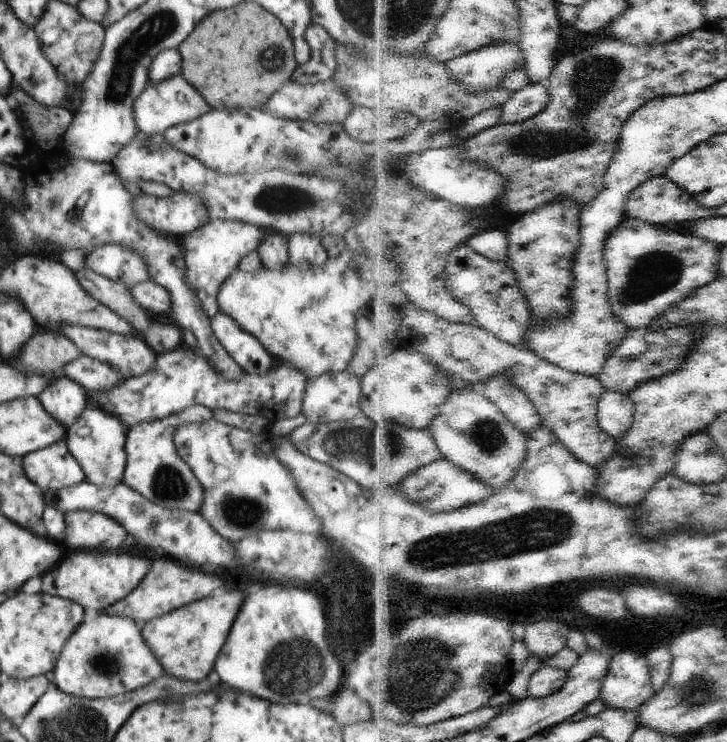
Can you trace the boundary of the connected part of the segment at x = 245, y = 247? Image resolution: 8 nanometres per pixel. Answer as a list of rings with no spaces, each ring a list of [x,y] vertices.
[[[218,218],[216,220],[210,219],[193,233],[178,238],[178,244],[182,246],[182,256],[186,258],[188,284],[200,296],[200,304],[208,316],[214,316],[214,312],[218,312],[216,294],[218,294],[222,282],[237,269],[242,257],[257,250],[269,233],[270,230],[258,228],[254,224]]]

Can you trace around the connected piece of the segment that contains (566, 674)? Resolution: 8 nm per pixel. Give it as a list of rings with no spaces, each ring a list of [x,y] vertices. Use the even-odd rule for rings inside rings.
[[[543,664],[532,674],[528,682],[528,696],[530,697],[548,697],[556,692],[560,692],[570,680],[570,671],[554,668],[550,664]]]

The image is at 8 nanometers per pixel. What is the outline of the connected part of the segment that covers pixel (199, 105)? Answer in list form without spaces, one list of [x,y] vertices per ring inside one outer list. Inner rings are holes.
[[[180,73],[172,78],[167,78],[160,84],[148,81],[146,90],[134,100],[134,122],[136,122],[138,130],[146,135],[163,135],[169,128],[198,120],[204,114],[208,114],[210,110],[212,108],[208,102],[190,86],[190,83]]]

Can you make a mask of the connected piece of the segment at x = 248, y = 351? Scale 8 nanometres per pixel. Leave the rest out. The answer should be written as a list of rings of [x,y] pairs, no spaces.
[[[216,314],[210,318],[212,332],[232,356],[232,360],[248,374],[266,374],[272,368],[272,358],[255,336],[242,330],[230,316]]]

